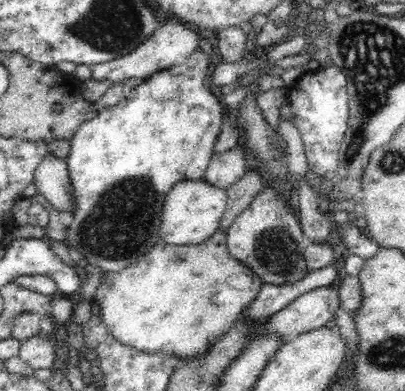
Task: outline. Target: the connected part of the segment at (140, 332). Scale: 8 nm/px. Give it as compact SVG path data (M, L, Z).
M222 229L216 230L211 238L202 243L170 244L161 240L122 270L96 267L95 271L104 273L104 276L92 302L101 307L101 317L104 318L110 334L118 342L136 350L164 351L180 355L180 362L198 358L212 344L216 344L240 320L241 314L246 307L252 305L254 297L264 284L264 279L248 263L229 255L229 240L226 231Z

